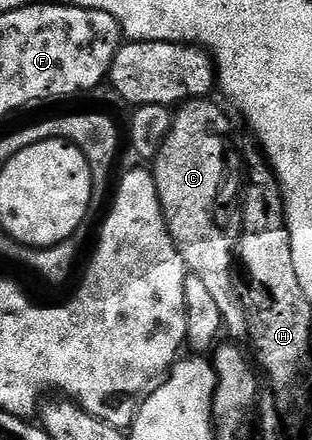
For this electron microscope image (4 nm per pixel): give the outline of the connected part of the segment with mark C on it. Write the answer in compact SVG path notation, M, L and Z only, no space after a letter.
M195 98L182 103L173 111L171 128L159 148L158 157L152 162L152 173L158 199L162 205L162 215L166 221L168 232L172 236L178 255L184 260L187 271L196 276L196 280L204 283L204 289L212 295L212 304L222 317L225 333L231 334L231 339L242 340L247 337L246 312L238 294L234 291L234 278L230 275L230 265L236 262L236 242L226 230L221 230L214 223L214 209L218 206L218 193L222 190L222 181L226 178L226 133L230 130L230 122L226 114L214 103L214 100Z

